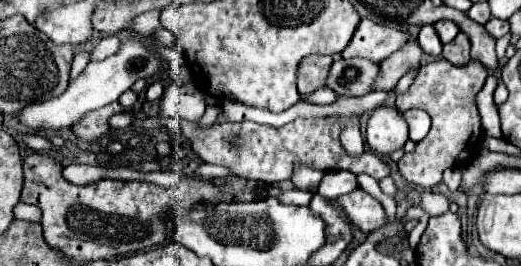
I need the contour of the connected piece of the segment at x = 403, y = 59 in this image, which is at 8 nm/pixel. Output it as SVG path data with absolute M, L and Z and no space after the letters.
M408 42L402 50L394 52L394 56L386 58L380 64L380 74L376 76L372 84L372 92L394 90L396 82L414 66L420 66L422 62L422 48L418 48L418 42Z

